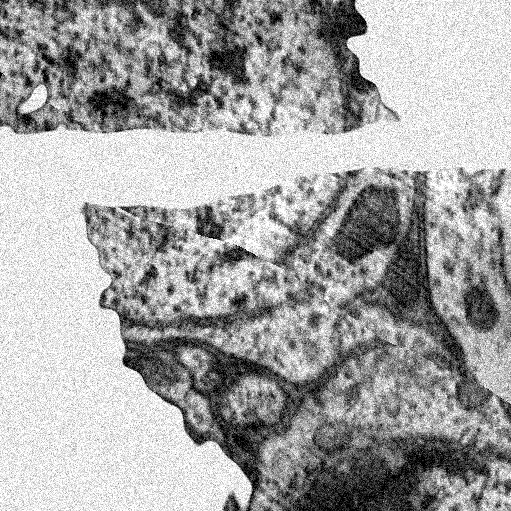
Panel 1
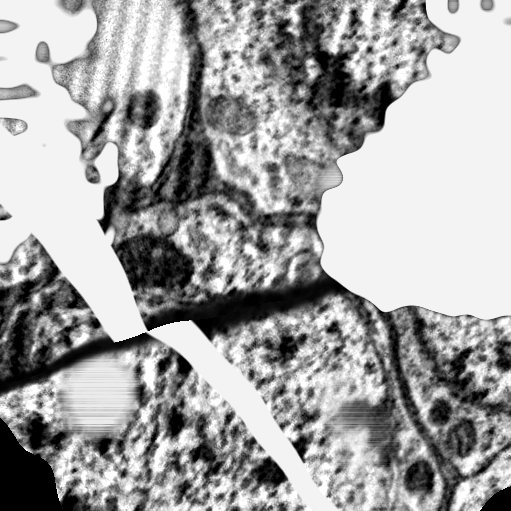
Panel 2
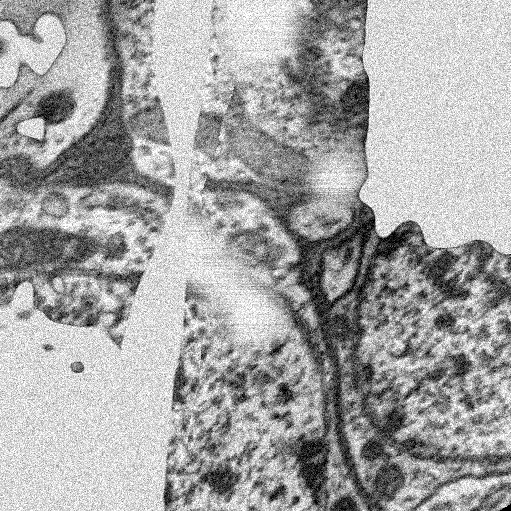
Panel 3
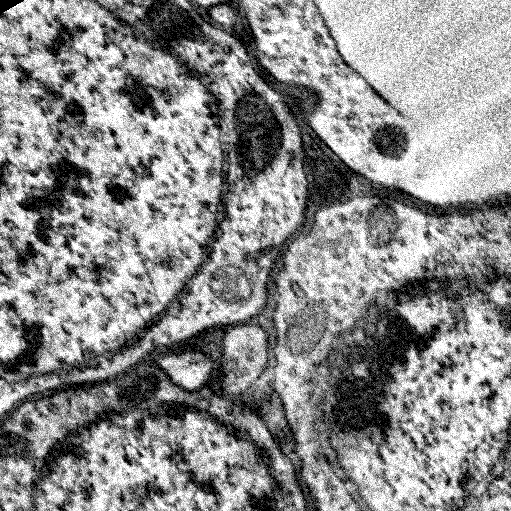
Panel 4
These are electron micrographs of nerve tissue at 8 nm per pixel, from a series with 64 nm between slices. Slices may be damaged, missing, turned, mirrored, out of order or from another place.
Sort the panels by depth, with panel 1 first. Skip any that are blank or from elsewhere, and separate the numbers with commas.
1, 4, 2, 3

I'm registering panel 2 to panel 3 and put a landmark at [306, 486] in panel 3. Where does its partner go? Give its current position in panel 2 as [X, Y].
[376, 455]

